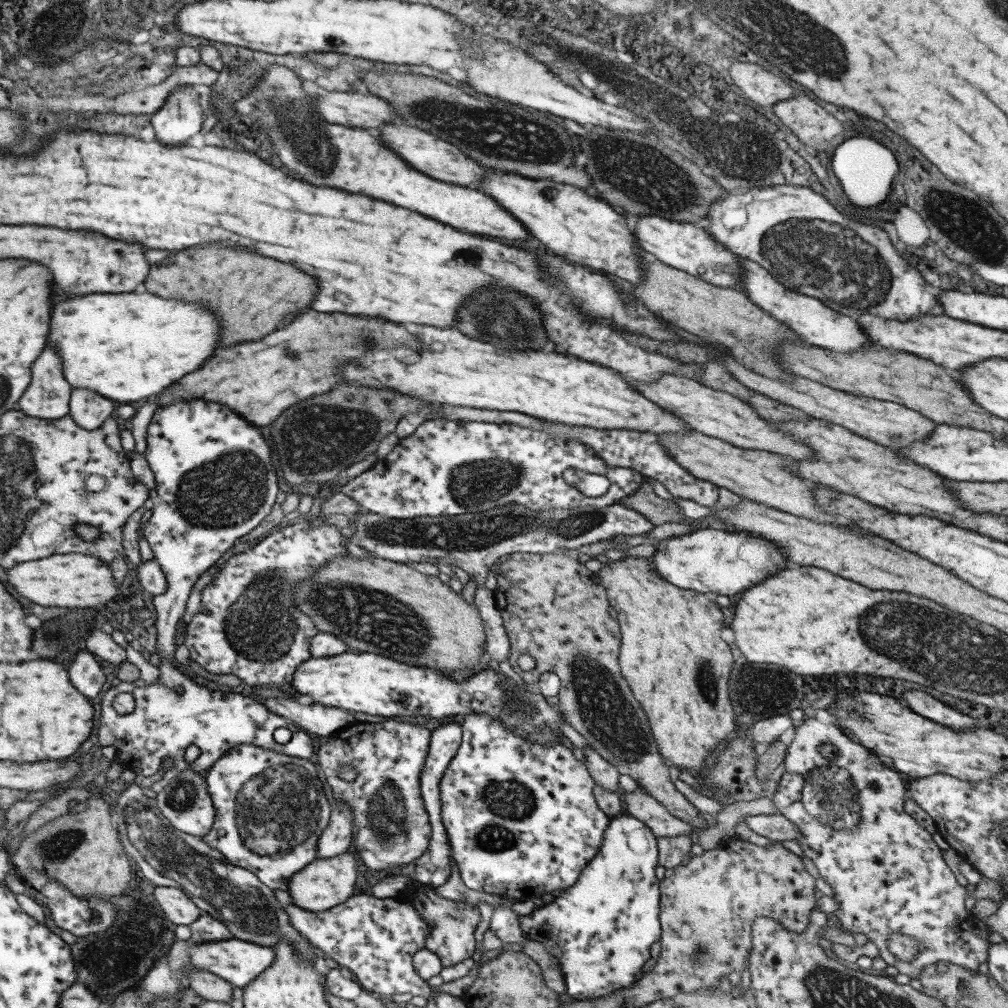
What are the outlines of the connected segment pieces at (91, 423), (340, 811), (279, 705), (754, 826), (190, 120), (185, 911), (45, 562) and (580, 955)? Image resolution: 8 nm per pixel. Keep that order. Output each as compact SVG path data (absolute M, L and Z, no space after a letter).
M72 390L69 415L84 430L96 430L114 412L114 401L98 392L90 390Z
M337 801L338 807L331 811L329 823L320 833L316 860L332 858L348 851L354 840L354 816L350 806Z
M269 697L264 699L263 705L270 712L306 728L314 737L318 735L330 737L332 733L343 729L348 724L357 722L350 711L320 706L320 703L313 702L304 706L304 704L300 704L300 702L291 698Z
M778 812L772 815L758 814L747 816L743 821L752 832L776 842L794 839L798 842L798 837L802 835L800 830L786 816L782 816Z
M190 85L170 92L166 103L149 117L160 144L182 146L188 138L200 132L203 110L199 98L194 86Z
M160 885L158 888L154 888L154 896L160 907L164 908L168 920L174 924L189 926L196 922L202 913L202 910L180 888Z
M72 553L72 554L58 554L58 556L48 556L48 558L42 558L42 560L32 560L32 562L24 562L24 564L16 564L14 568L10 568L10 570L6 570L6 576L8 576L8 584L20 594L20 596L24 596L24 598L28 598L30 602L34 602L34 604L40 604L40 606L60 606L60 608L88 608L88 607L98 607L98 608L108 608L112 606L112 598L116 598L118 595L118 587L121 585L116 585L113 580L112 567L108 566L108 564L104 564L102 561L97 560L94 556L85 556L82 554Z
M627 812L620 814L620 816L614 816L608 824L608 828L605 829L604 840L600 850L596 853L596 856L589 861L589 863L583 868L578 880L570 887L561 891L559 898L556 897L551 903L542 905L540 909L531 911L528 914L520 915L520 928L522 928L523 935L526 940L540 942L546 948L548 954L552 954L554 958L558 958L558 964L560 964L560 970L564 974L564 982L566 982L566 993L570 995L573 1001L592 1001L601 997L604 1000L608 994L620 990L620 988L630 988L638 984L638 979L644 976L645 972L642 969L644 963L651 958L650 946L654 942L661 940L661 919L660 919L660 899L661 892L659 887L659 880L656 877L655 870L659 865L658 862L659 850L657 846L657 838L652 834L652 830L640 822L634 816L631 816Z

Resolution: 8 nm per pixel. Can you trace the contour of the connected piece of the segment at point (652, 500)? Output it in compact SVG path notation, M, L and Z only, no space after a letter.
M644 482L634 493L622 497L618 502L624 504L626 508L636 510L638 514L644 516L654 527L664 523L682 523L683 520L686 520L689 525L693 522L700 525L700 520L687 518L676 502L662 499L656 495L652 484L647 482Z

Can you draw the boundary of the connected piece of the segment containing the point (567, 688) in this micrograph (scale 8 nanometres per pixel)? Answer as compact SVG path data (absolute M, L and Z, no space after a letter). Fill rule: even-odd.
M579 550L552 553L515 553L499 561L500 569L494 574L491 585L493 596L503 620L511 652L507 659L514 672L517 672L526 684L536 685L543 672L554 672L560 678L559 709L564 713L564 720L576 732L588 740L589 746L604 760L618 769L620 774L628 774L634 782L642 786L659 804L666 807L676 818L686 820L696 828L712 827L700 816L684 795L679 792L671 780L671 764L660 758L656 742L652 738L648 720L634 700L619 666L621 630L616 611L610 605L606 590L601 584L598 572L592 572L585 564L578 561ZM530 655L536 661L536 667L530 671L519 668L518 657Z

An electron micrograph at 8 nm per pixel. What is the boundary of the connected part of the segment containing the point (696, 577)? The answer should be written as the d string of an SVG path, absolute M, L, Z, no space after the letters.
M712 528L698 529L670 540L662 540L656 548L658 550L649 559L649 564L656 574L660 574L663 580L677 588L712 597L724 595L735 599L754 584L771 578L776 570L795 567L787 557L781 558L780 550L774 544L739 531L729 533Z

